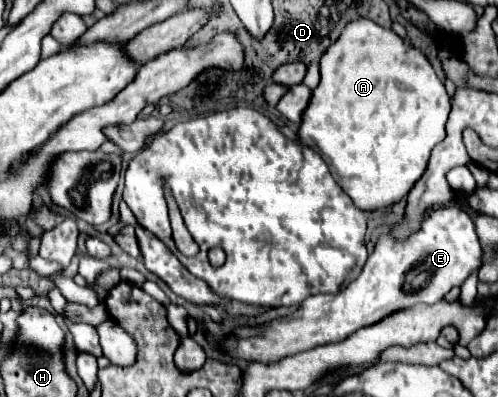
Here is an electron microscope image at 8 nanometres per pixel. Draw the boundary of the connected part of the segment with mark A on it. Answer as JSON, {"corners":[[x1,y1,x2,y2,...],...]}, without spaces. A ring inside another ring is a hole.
{"corners":[[356,19,350,25,346,25,346,29,340,33,340,37,322,55,322,59,320,59,320,75,322,75,320,85,314,89,314,97,310,99,310,105,306,107,306,113,302,115,302,125,298,129,298,141,304,143,304,145,310,145,312,149,316,149,322,155,333,178,346,191,346,195,350,195,350,199,354,201,354,205,360,207,362,211,388,207,388,205,400,201,402,197,406,197,408,191,412,189,412,185,426,171,432,147,444,139,444,135,446,135,444,125,446,125,448,115,450,115,448,93,444,89,444,83,438,79,438,75,436,75,432,63,428,61,428,57,420,49,416,49,414,45,410,45,402,37,398,37,392,29,384,29,384,27,376,25,370,19]]}

